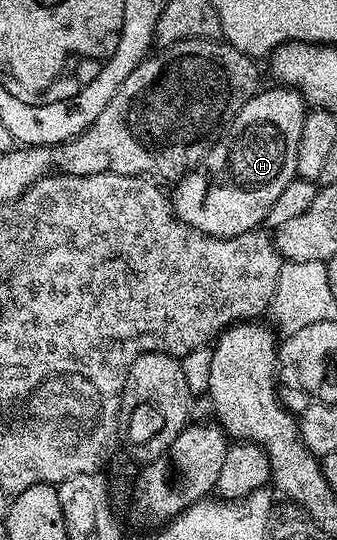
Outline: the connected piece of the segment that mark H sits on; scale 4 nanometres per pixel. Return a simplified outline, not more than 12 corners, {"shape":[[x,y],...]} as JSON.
{"shape":[[258,91],[171,192],[208,236],[260,229],[307,111]]}

